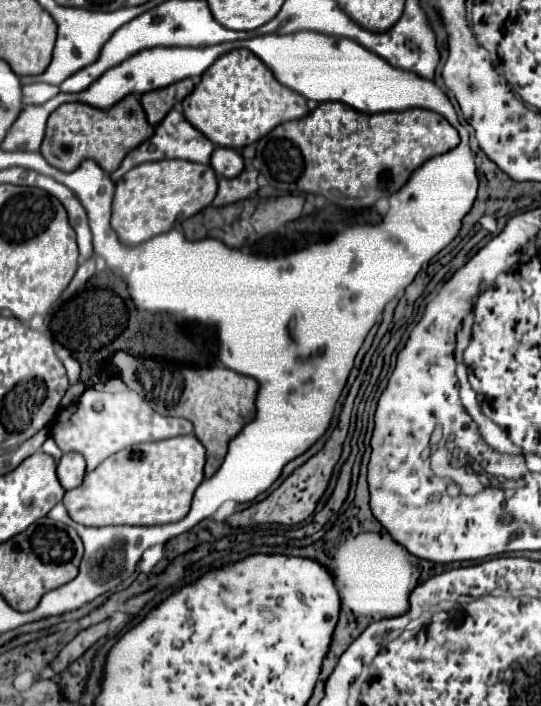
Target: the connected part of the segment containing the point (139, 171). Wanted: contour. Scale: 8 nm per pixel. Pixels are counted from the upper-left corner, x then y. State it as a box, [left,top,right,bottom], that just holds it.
[112,159,218,245]

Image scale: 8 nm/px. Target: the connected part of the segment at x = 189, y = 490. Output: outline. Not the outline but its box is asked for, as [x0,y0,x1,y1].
[64,435,206,527]

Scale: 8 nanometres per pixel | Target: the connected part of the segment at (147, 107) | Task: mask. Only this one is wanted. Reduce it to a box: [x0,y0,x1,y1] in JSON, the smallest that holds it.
[140,79,194,125]

